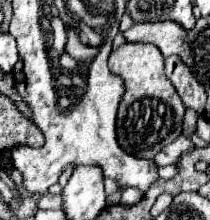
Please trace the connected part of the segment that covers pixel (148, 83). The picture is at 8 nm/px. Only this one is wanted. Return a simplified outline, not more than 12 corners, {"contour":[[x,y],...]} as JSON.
{"contour":[[152,44],[108,60],[124,80],[116,136],[154,158],[182,134],[184,104]]}

